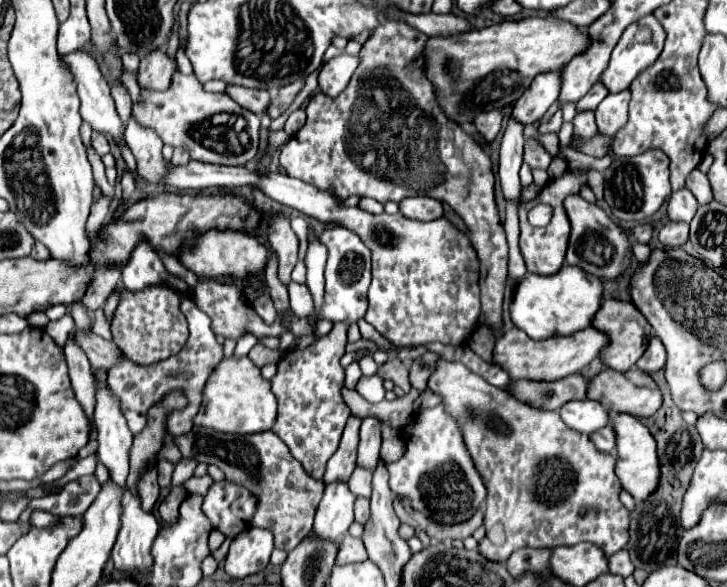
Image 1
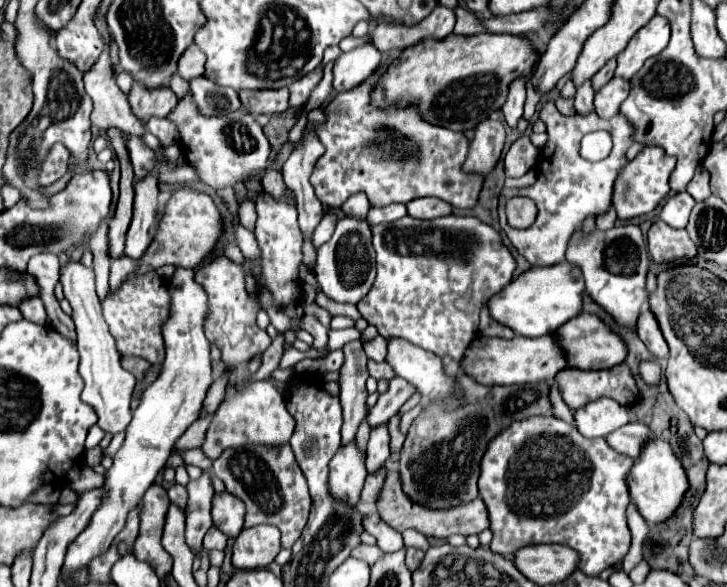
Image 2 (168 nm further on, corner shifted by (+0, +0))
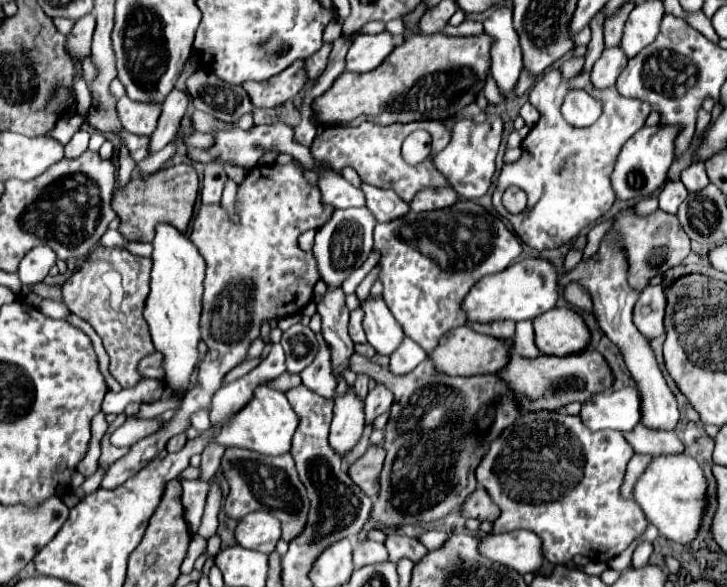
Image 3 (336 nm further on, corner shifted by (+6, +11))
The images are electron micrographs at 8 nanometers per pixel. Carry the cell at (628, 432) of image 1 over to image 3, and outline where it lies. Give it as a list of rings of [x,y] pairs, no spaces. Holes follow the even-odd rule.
[[[664,455],[652,459],[648,469],[642,473],[634,487],[634,499],[642,507],[648,521],[658,527],[662,537],[680,545],[688,545],[696,539],[704,513],[710,507],[706,489],[708,481],[696,459],[690,455]]]

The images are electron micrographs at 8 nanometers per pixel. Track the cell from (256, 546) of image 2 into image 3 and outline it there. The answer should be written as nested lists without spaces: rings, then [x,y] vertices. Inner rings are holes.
[[[264,511],[248,513],[240,519],[236,527],[236,541],[244,549],[260,551],[260,553],[272,553],[276,549],[276,543],[280,539],[280,521]]]

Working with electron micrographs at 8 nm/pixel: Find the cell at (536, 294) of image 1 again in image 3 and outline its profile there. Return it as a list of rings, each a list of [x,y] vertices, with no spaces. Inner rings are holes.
[[[524,259],[508,269],[482,277],[464,297],[464,313],[468,321],[476,323],[492,323],[492,321],[524,321],[534,319],[556,305],[558,289],[556,289],[556,267],[546,259]]]

